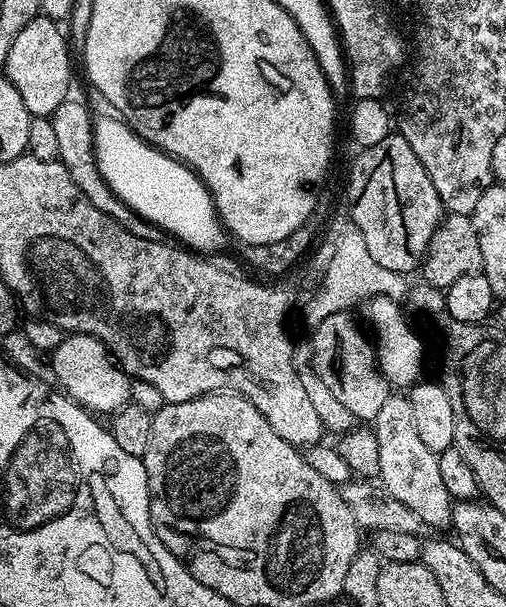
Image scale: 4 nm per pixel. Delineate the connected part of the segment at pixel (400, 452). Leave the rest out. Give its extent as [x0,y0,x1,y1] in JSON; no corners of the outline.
[372,395,454,531]

